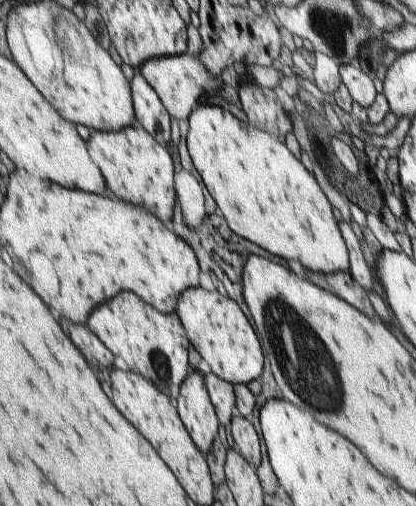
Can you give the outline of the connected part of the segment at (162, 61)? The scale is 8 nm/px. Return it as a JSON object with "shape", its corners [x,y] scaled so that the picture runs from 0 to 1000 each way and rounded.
{"shape":[[[435,107],[368,115],[339,126],[329,144],[353,158],[356,168],[382,190],[387,204],[416,235],[452,235],[457,223],[500,190],[526,190],[550,206],[560,204],[575,213],[582,211],[570,176],[543,168],[531,154],[514,154],[474,113]]]}

